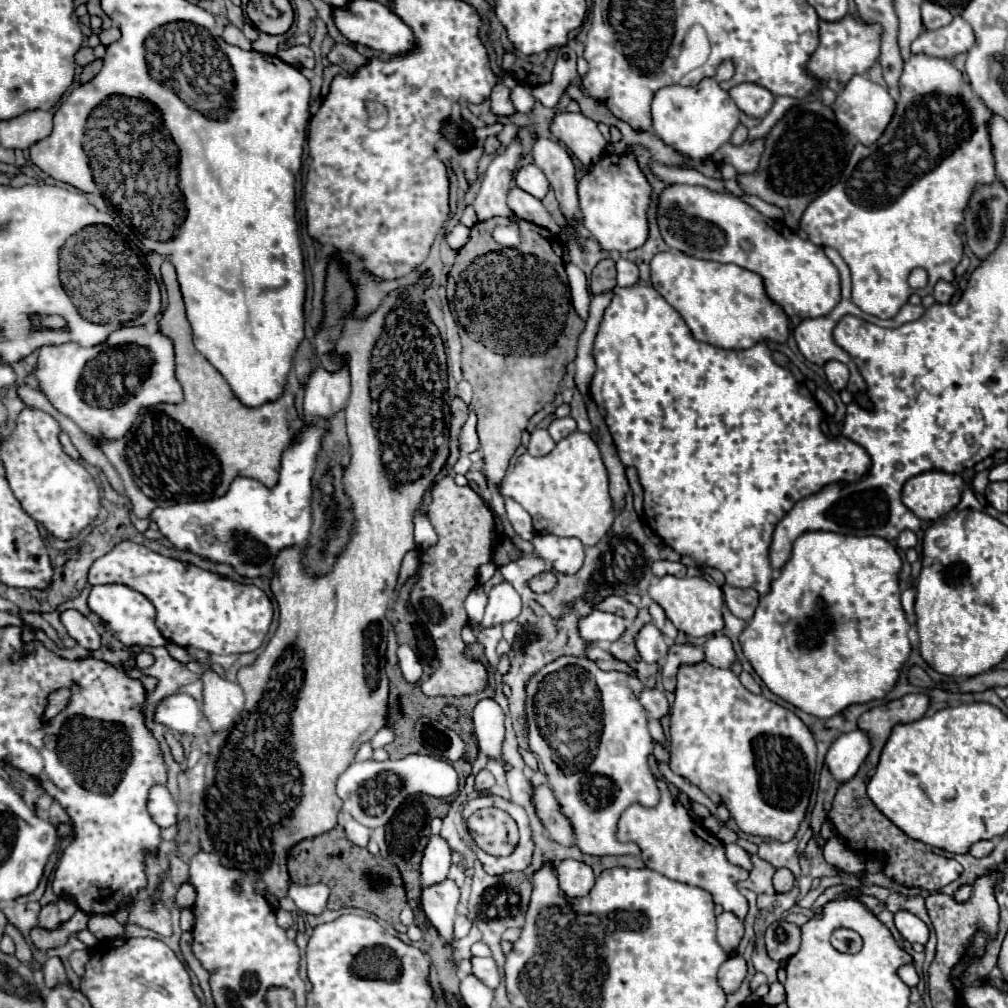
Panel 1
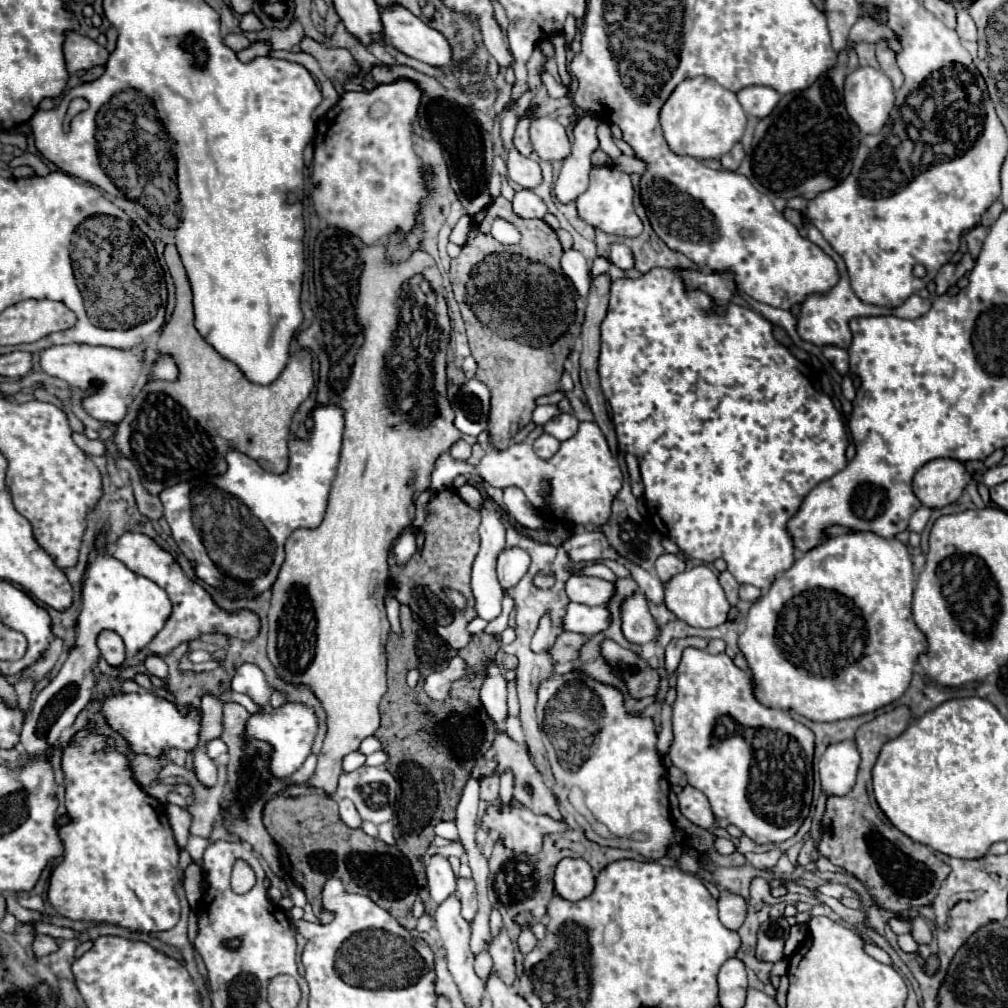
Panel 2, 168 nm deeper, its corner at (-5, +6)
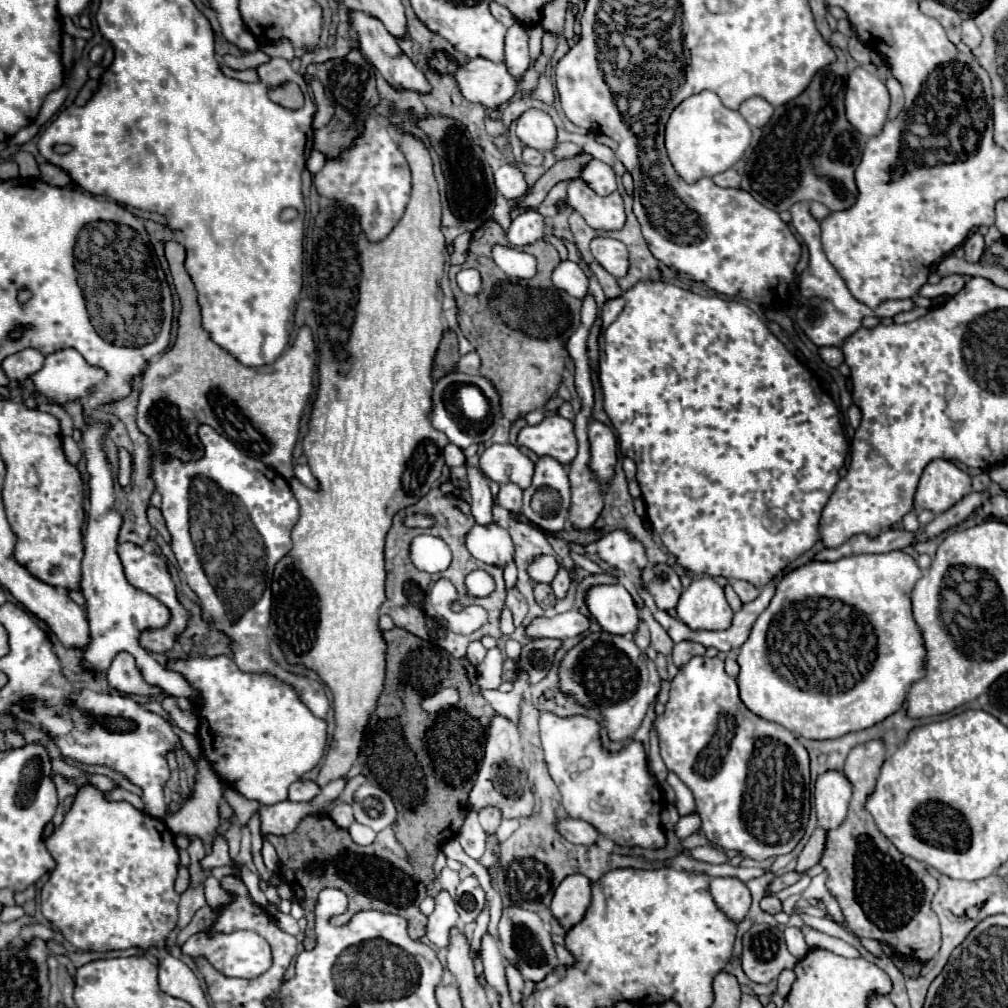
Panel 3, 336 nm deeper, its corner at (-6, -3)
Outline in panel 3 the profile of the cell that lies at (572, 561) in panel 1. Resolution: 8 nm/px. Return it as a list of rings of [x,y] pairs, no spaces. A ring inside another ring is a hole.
[[[616,529],[602,535],[602,539],[596,541],[596,547],[598,555],[606,563],[624,573],[634,573],[634,577],[640,577],[642,569],[648,563],[642,541],[638,541],[632,533],[624,529]]]

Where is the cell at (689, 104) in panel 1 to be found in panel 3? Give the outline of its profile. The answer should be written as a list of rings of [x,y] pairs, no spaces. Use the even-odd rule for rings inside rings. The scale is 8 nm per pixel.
[[[702,91],[684,99],[666,123],[666,151],[676,173],[686,183],[696,183],[700,177],[714,177],[736,165],[750,145],[752,131],[746,119],[718,101],[716,93]]]

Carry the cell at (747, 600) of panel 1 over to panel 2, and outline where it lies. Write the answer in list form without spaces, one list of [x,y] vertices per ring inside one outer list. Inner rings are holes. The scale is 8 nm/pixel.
[[[743,584],[739,588],[739,600],[743,600],[743,602],[755,602],[759,596],[761,596],[761,590],[755,588],[755,586],[745,586]]]

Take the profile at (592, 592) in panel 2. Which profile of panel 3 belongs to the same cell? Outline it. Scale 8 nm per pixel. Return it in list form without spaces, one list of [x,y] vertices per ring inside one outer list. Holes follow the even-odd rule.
[[[560,567],[558,573],[556,573],[556,577],[550,581],[550,587],[552,587],[552,591],[554,591],[556,597],[566,597],[568,587],[570,587],[570,577],[568,577],[568,573],[562,573],[562,571],[566,571],[566,569]]]

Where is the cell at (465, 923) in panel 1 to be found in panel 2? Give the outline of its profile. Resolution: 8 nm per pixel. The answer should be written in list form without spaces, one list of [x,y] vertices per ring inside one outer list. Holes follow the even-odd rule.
[[[459,878],[457,880],[457,896],[461,898],[461,914],[465,920],[473,920],[477,914],[477,896],[475,896],[475,882],[469,878]]]

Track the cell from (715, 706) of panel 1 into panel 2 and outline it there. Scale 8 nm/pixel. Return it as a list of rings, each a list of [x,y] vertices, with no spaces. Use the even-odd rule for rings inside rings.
[[[685,648],[677,668],[677,700],[673,704],[673,744],[671,762],[687,776],[687,782],[701,790],[721,828],[735,824],[757,844],[785,842],[809,816],[813,794],[813,732],[795,722],[779,708],[763,706],[755,698],[753,678],[733,664],[727,654],[709,654],[707,650]]]

